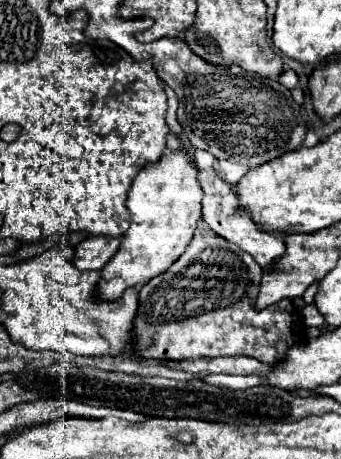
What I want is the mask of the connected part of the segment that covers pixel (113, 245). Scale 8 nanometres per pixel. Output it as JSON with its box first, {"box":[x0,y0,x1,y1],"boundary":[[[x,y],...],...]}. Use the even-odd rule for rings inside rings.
{"box":[72,150,202,300],"boundary":[[[184,150],[166,152],[158,164],[148,164],[142,170],[128,190],[126,208],[130,228],[122,236],[122,244],[120,238],[88,236],[76,246],[72,264],[78,270],[102,268],[98,290],[94,294],[96,300],[118,300],[126,288],[146,284],[150,278],[164,274],[164,270],[168,270],[168,266],[172,266],[184,254],[194,236],[196,222],[202,216],[202,188],[196,176],[198,170],[190,164],[190,158]]]}

